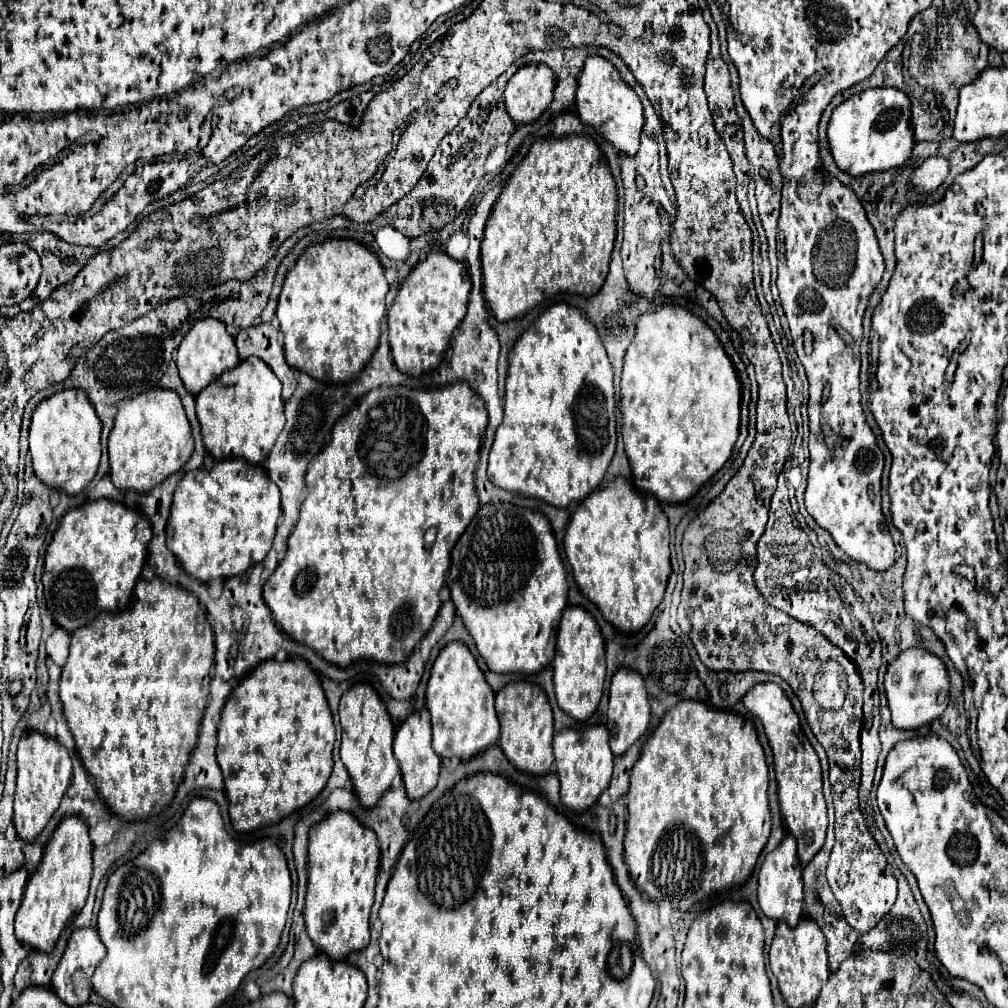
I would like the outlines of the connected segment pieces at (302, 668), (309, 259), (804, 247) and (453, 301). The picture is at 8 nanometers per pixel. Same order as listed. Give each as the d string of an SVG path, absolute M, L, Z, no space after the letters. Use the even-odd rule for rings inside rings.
M302 657L260 663L232 691L218 723L216 759L224 775L232 827L240 833L254 831L310 803L332 773L334 743L332 713L312 665Z
M328 239L308 247L286 275L278 297L276 317L284 333L284 353L288 365L312 375L312 379L342 383L360 373L378 347L380 319L386 311L388 281L378 257L354 239Z
M836 177L834 179L824 179L824 183L820 183L820 191L816 191L816 195L812 195L812 199L800 199L800 191L796 191L796 185L794 183L784 183L784 187L782 187L782 202L781 202L781 210L780 217L778 220L778 229L784 233L784 261L780 263L780 267L778 267L778 281L776 281L776 285L778 285L778 291L780 291L780 303L782 303L782 307L784 307L784 313L786 313L786 317L788 317L788 323L790 323L790 331L792 331L792 339L794 339L794 347L796 347L796 353L798 353L798 359L802 361L802 365L804 365L804 369L806 369L806 375L808 375L808 381L810 385L810 393L808 400L808 416L809 416L809 473L808 473L808 487L806 487L806 493L804 493L804 503L806 503L806 511L814 517L814 521L822 527L822 529L826 529L830 535L832 535L832 539L836 541L836 545L852 559L852 561L856 561L856 563L864 563L868 569L872 569L872 571L888 571L894 563L896 563L896 549L894 549L894 543L892 543L892 537L890 537L890 533L888 533L888 529L882 529L882 525L884 525L884 515L882 515L882 511L880 511L880 491L882 491L882 487L880 487L880 477L882 477L882 467L884 467L884 455L882 455L882 451L878 451L878 445L876 445L876 437L874 437L874 433L872 433L872 429L866 425L866 417L864 417L864 411L862 411L862 407L860 407L860 393L858 393L858 373L860 373L860 341L862 341L862 317L864 317L864 311L868 309L868 299L870 299L870 295L874 293L874 289L876 289L876 285L880 283L880 279L882 279L882 273L884 273L884 259L882 259L882 253L880 253L880 249L878 249L878 241L876 241L876 235L874 235L874 229L872 229L872 225L868 223L868 219L866 219L866 213L864 213L864 207L860 205L860 201L856 199L856 193L850 189L850 187L844 187ZM820 193L822 193L822 197L826 195L826 201L834 201L834 207L824 207L826 205L826 201L816 201L818 197L820 197Z
M430 251L428 257L412 269L400 285L394 305L388 309L390 353L402 373L420 377L442 363L450 337L468 309L470 291L472 283L466 263L452 259L444 251Z

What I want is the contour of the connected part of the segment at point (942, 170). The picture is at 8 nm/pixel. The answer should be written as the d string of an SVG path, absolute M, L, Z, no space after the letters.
M930 157L926 159L916 171L914 171L914 187L920 189L920 193L932 193L948 175L948 161L942 157Z

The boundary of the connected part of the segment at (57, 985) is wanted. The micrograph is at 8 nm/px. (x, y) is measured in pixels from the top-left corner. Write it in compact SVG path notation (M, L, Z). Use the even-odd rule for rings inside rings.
M92 927L76 929L68 939L68 945L66 945L66 951L64 951L60 963L58 963L58 969L54 971L54 977L52 977L54 993L70 1007L86 1005L88 997L90 997L90 985L92 985L90 977L104 955L106 955L106 949L104 949L96 929L92 929Z

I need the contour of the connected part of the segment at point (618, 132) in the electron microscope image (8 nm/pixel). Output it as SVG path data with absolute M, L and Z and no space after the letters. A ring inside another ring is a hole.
M590 55L586 59L584 69L578 77L576 113L584 125L594 127L618 151L622 151L626 155L636 155L638 137L640 137L640 131L644 125L642 103L640 103L638 95L632 91L632 87L624 83L620 73L608 59L600 57L600 55Z

